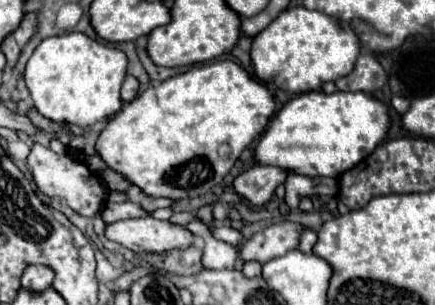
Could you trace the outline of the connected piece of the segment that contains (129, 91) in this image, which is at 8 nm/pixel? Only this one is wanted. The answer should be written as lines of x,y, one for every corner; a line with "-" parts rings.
128,75
128,77
124,79
124,83
122,83
120,97
122,97
122,101
124,101
124,103
128,103
128,101
132,101
132,99
138,95
138,91
140,91
140,83
138,83
138,79

